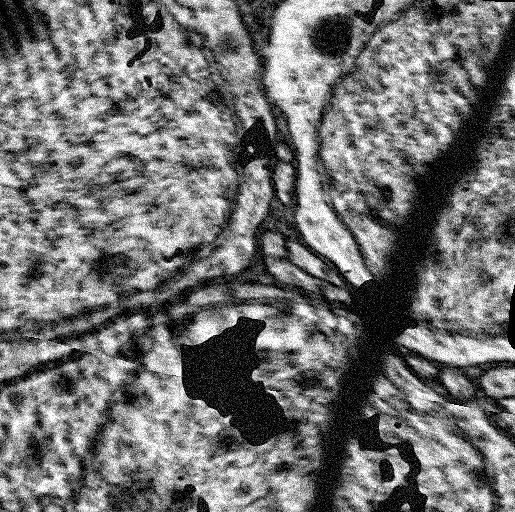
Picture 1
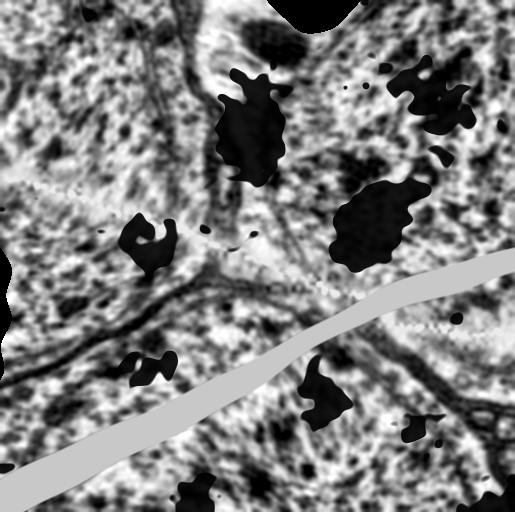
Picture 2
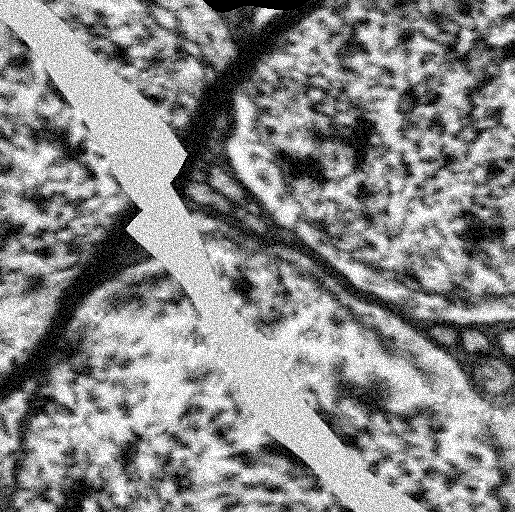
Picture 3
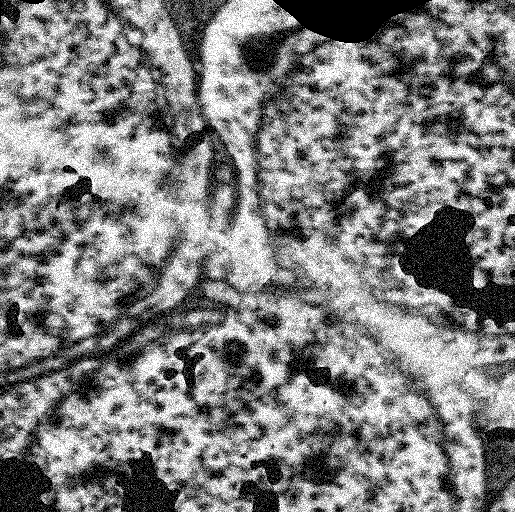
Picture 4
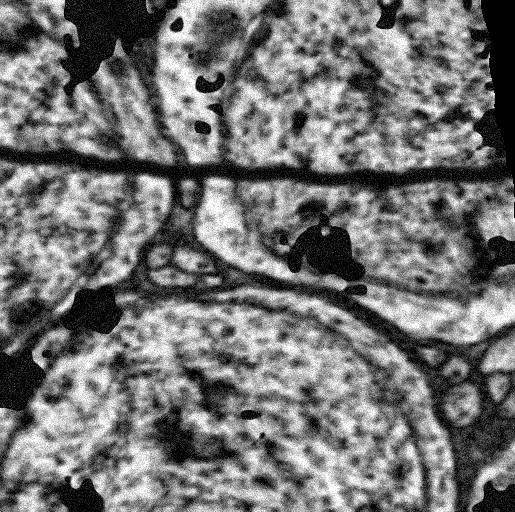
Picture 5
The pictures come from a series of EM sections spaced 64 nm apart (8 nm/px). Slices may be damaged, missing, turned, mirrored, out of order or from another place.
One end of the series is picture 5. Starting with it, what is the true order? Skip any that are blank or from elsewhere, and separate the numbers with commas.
5, 2, 1, 4, 3

